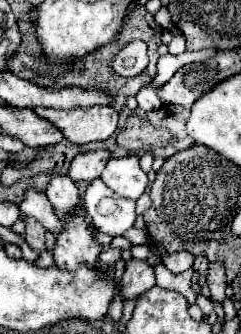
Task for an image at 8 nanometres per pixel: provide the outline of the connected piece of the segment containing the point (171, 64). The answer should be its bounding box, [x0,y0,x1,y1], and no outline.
[153,49,217,88]

